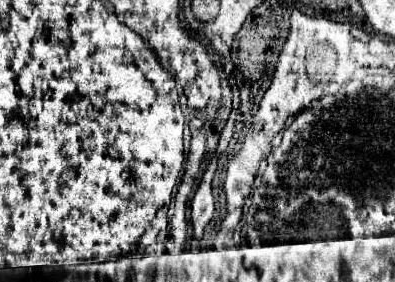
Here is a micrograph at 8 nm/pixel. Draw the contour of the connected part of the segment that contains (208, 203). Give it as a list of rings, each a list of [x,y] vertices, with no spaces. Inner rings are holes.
[[[208,165],[206,173],[202,175],[200,187],[192,199],[192,227],[194,227],[194,237],[200,239],[206,225],[210,223],[212,215],[214,215],[214,197],[212,197],[212,189],[210,189],[210,181],[214,175],[214,165]]]

